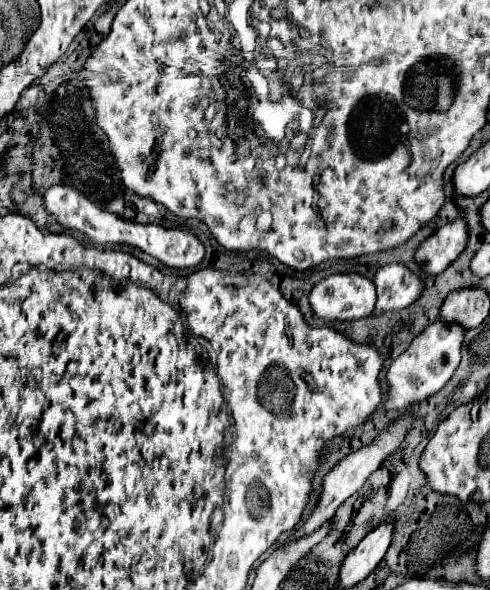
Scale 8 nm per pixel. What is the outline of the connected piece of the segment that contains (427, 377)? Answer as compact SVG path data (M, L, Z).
M437 319L423 333L419 333L409 345L409 349L403 355L399 355L389 367L387 373L389 397L385 401L385 411L387 413L391 413L393 409L407 411L413 403L419 403L435 395L453 377L461 361L461 347L465 333L467 329L461 323L445 323L443 319Z

